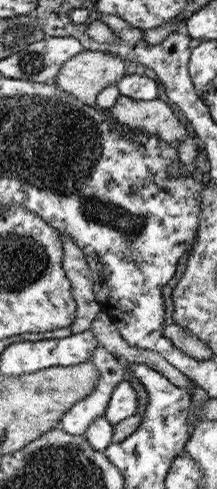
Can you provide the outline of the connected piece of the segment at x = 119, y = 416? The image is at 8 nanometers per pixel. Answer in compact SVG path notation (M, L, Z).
M128 378L119 382L119 385L113 389L103 416L111 426L115 426L137 413L138 397L135 389L131 386L131 381L133 380Z

